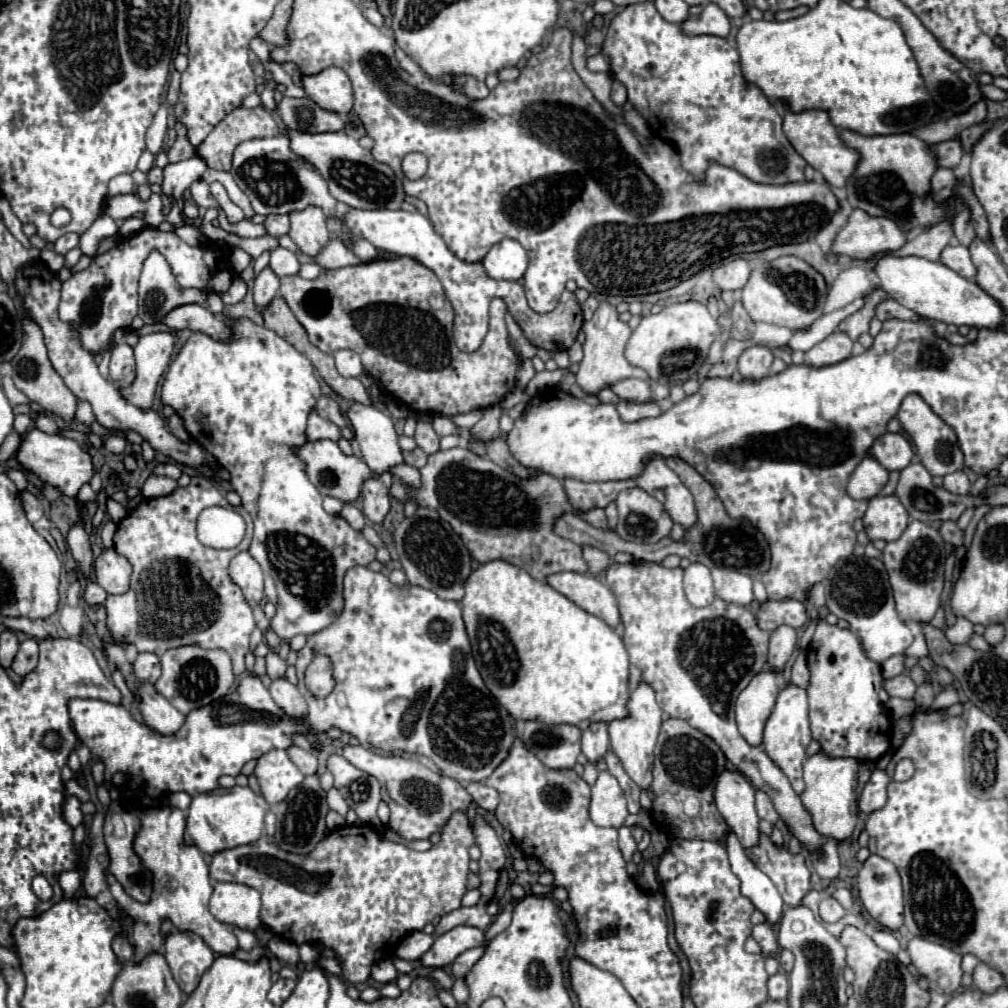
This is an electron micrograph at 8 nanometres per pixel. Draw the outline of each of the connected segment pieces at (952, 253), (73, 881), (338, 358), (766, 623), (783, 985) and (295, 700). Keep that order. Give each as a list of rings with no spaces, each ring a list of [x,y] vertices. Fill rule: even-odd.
[[[949,245],[941,253],[941,263],[947,265],[949,269],[957,271],[959,275],[973,279],[977,275],[977,267],[969,259],[969,249],[963,245]]]
[[[71,869],[71,871],[63,871],[61,877],[59,877],[59,885],[61,885],[63,897],[71,899],[71,897],[79,891],[79,887],[81,887],[81,877],[79,877],[79,873],[77,873],[75,869]]]
[[[337,351],[335,353],[335,365],[343,377],[361,377],[363,375],[361,359],[353,351]]]
[[[765,601],[757,609],[757,623],[763,631],[775,631],[781,625],[801,629],[807,619],[807,609],[801,601]]]
[[[779,971],[777,975],[769,977],[769,997],[775,1001],[785,1001],[789,995],[789,979],[787,973]]]
[[[285,677],[273,679],[269,685],[269,693],[273,697],[273,701],[291,717],[303,719],[307,713],[307,705],[303,695],[299,693],[299,689],[295,685],[291,685]]]

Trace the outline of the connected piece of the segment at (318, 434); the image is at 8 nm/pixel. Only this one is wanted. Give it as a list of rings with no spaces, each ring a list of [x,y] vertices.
[[[311,411],[311,415],[309,415],[307,433],[309,433],[309,441],[319,441],[319,439],[331,439],[331,441],[337,441],[337,439],[341,437],[337,425],[333,425],[331,421],[319,417],[315,411]]]

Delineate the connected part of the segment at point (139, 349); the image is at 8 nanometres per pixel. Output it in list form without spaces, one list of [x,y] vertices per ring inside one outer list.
[[[151,333],[139,339],[135,347],[137,377],[131,383],[131,387],[119,389],[123,399],[127,399],[131,405],[143,411],[151,409],[157,383],[173,351],[173,343],[175,343],[175,337],[169,333]]]

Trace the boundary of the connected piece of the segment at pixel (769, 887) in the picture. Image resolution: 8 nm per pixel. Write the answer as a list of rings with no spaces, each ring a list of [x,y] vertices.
[[[729,833],[725,847],[729,853],[731,869],[741,881],[741,895],[747,897],[753,903],[753,907],[765,915],[767,925],[771,925],[771,927],[777,925],[779,919],[783,917],[783,911],[785,911],[785,905],[783,905],[783,899],[781,899],[777,887],[745,855],[743,845],[737,841],[735,833]]]

